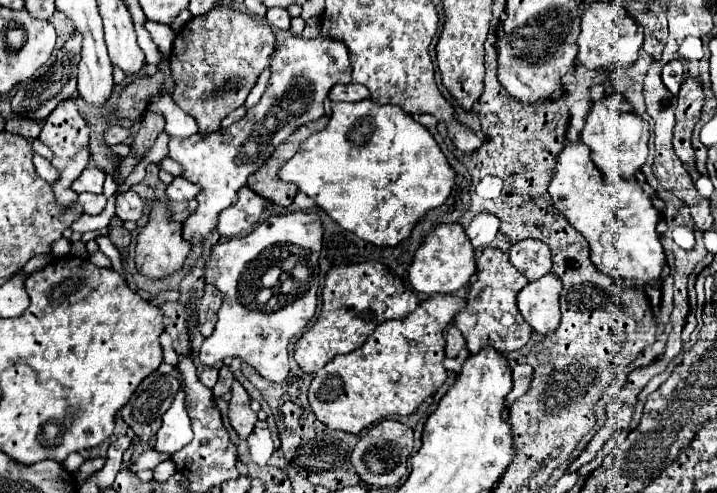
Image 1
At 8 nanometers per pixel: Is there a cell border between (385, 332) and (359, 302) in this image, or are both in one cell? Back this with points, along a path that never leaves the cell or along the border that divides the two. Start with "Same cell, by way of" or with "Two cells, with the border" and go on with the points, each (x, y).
Two cells, with the border (315, 373), (334, 357), (351, 353), (362, 347), (365, 340), (380, 323), (390, 319), (404, 319), (404, 317), (413, 313), (418, 308), (420, 302)

